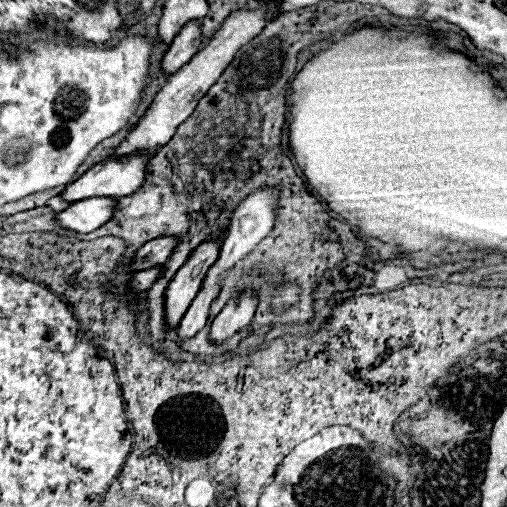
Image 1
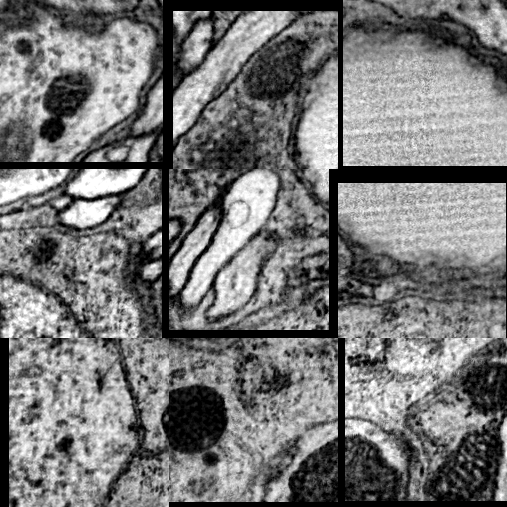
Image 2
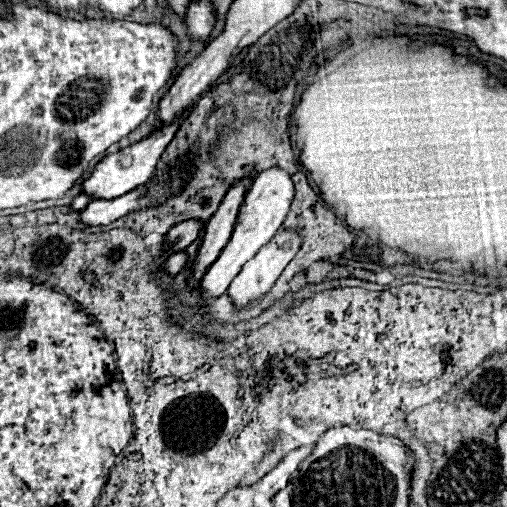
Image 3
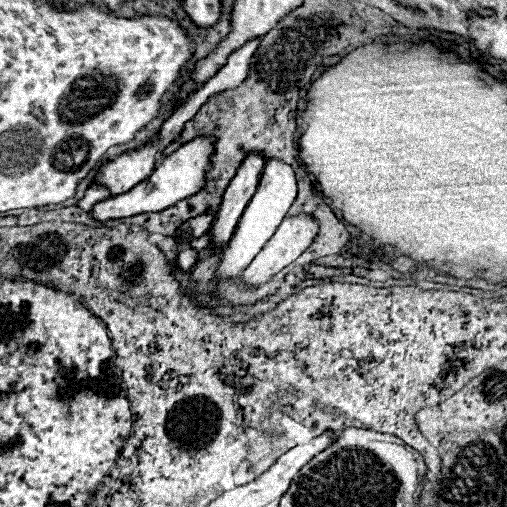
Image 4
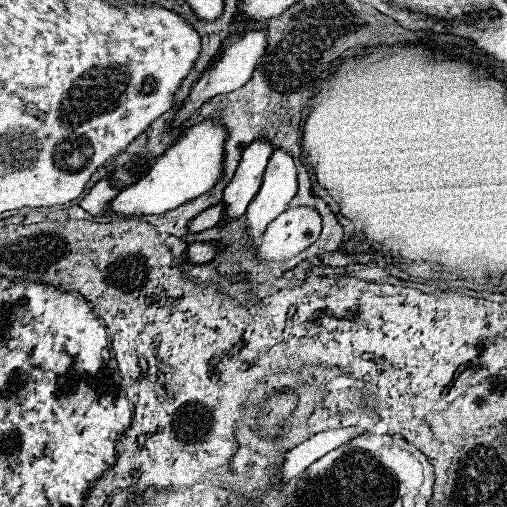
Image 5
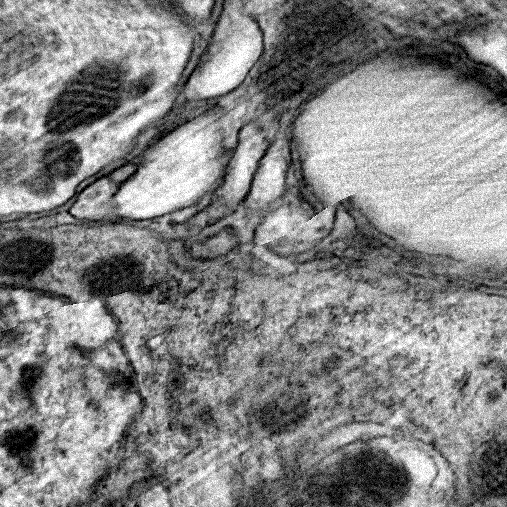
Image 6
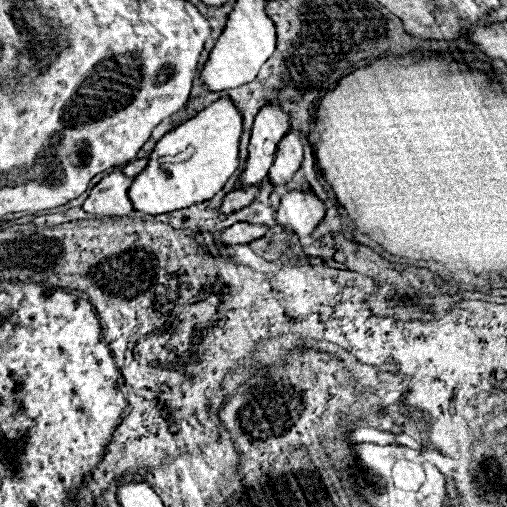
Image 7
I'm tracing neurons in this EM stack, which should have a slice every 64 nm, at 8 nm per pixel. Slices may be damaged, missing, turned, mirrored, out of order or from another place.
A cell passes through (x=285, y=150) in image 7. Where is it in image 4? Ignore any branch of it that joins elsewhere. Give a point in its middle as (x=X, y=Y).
(x=275, y=195)

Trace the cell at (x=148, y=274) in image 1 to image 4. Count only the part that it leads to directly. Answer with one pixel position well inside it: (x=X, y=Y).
(x=186, y=260)

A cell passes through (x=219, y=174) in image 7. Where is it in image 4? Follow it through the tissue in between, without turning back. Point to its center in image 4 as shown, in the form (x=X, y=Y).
(x=182, y=176)

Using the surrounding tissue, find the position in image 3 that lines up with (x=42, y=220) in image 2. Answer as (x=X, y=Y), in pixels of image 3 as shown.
(x=50, y=221)

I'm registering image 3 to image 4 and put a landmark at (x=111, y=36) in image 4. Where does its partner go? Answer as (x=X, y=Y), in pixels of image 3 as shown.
(x=111, y=36)

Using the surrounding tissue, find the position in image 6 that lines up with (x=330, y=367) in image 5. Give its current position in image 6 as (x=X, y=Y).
(x=342, y=362)

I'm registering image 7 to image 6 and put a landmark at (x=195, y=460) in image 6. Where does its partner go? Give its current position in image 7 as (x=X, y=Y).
(x=183, y=465)

